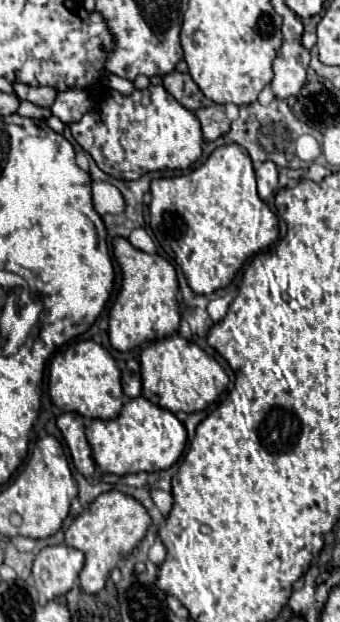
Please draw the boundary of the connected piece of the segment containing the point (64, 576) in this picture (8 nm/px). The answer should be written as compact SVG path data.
M48 546L34 560L34 582L42 602L64 596L78 580L84 566L84 554L70 546Z

